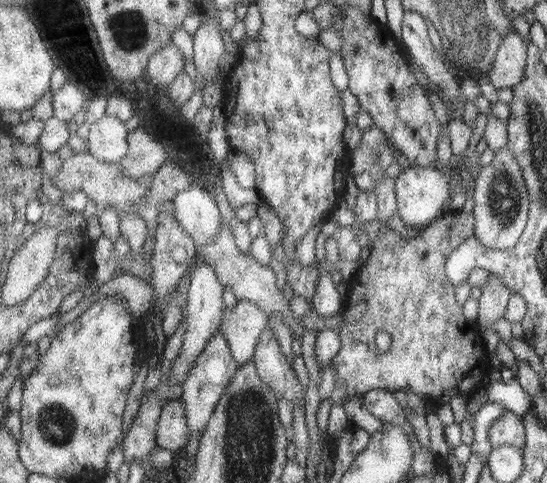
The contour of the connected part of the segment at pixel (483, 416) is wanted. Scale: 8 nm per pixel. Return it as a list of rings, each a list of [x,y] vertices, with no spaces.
[[[487,401],[477,412],[474,413],[475,421],[473,421],[474,442],[471,445],[471,450],[476,454],[480,454],[481,458],[488,453],[487,447],[489,444],[489,431],[493,424],[503,415],[507,413],[507,407],[499,405],[499,403],[491,403]]]

